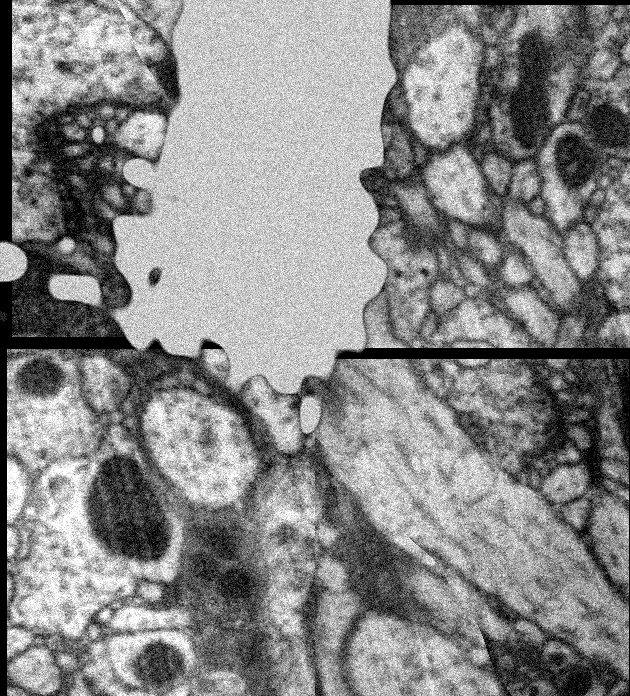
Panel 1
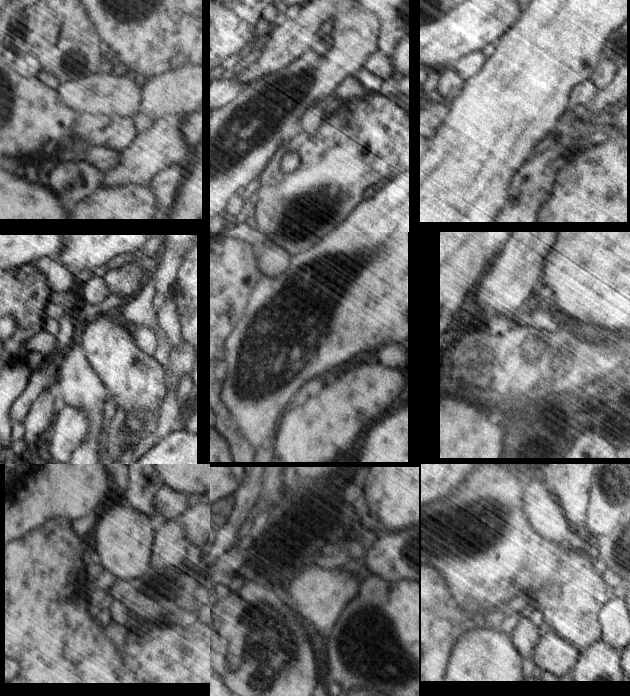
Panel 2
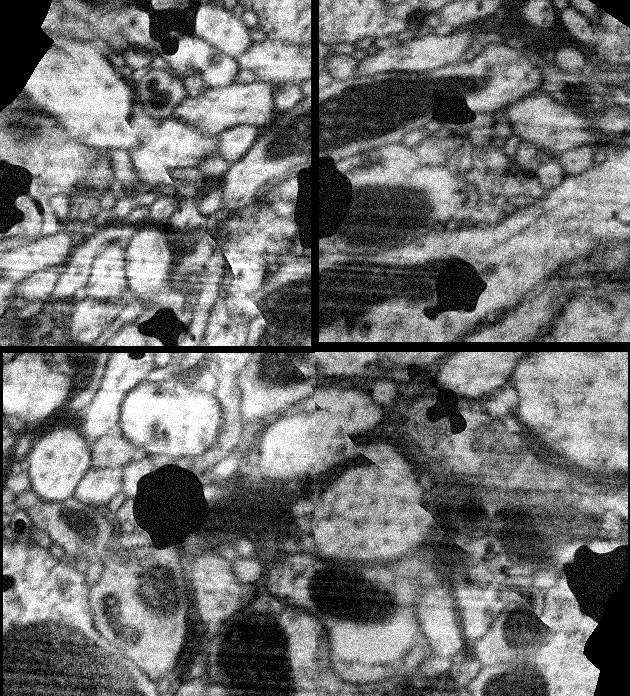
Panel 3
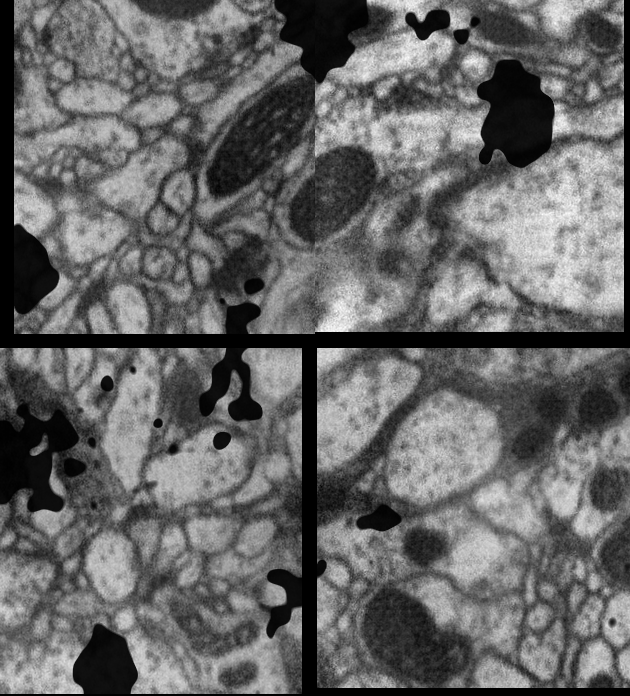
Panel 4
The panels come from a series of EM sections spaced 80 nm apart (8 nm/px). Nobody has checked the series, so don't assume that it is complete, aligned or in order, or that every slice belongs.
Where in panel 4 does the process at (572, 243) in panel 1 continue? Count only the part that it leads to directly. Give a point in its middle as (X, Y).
(155, 111)

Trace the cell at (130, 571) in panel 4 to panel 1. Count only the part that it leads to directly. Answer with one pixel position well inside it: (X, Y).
(151, 135)

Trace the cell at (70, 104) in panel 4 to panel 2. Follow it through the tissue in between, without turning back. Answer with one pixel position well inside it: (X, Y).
(104, 94)

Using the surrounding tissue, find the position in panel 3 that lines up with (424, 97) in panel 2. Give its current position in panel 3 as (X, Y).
(518, 166)

